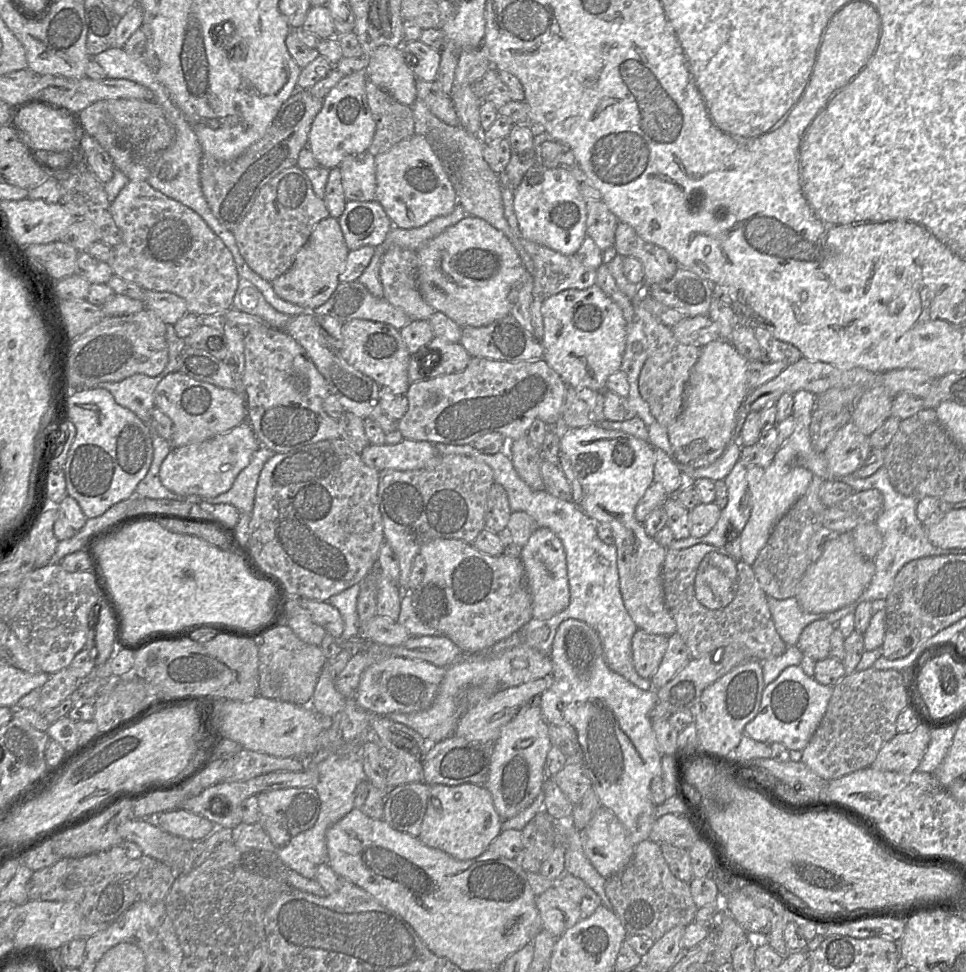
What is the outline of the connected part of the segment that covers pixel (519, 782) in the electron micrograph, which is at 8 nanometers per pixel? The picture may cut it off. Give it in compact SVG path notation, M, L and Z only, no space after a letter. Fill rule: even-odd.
M537 704L521 708L501 729L494 744L485 787L491 793L495 810L503 821L525 810L542 793L546 780L545 761L551 746L549 724Z

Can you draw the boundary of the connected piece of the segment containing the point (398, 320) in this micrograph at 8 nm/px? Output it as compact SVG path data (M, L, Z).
M358 280L340 282L330 298L313 309L313 314L330 315L342 323L355 318L383 322L398 330L410 322L402 309L373 296Z

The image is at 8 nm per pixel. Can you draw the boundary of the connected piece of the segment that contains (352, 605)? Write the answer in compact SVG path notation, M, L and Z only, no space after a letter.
M354 584L349 588L333 595L328 602L341 614L344 621L344 631L339 637L345 644L359 635L359 621L357 613L357 599L360 592L360 584Z

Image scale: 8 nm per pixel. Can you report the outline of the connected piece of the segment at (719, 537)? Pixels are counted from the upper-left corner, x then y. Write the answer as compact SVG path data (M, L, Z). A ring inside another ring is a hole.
M738 460L731 472L724 478L727 487L728 502L721 510L720 517L714 527L703 537L689 536L684 539L674 539L667 549L679 550L698 543L707 543L724 547L728 540L733 540L735 534L743 530L750 516L751 504L747 483L747 467Z

